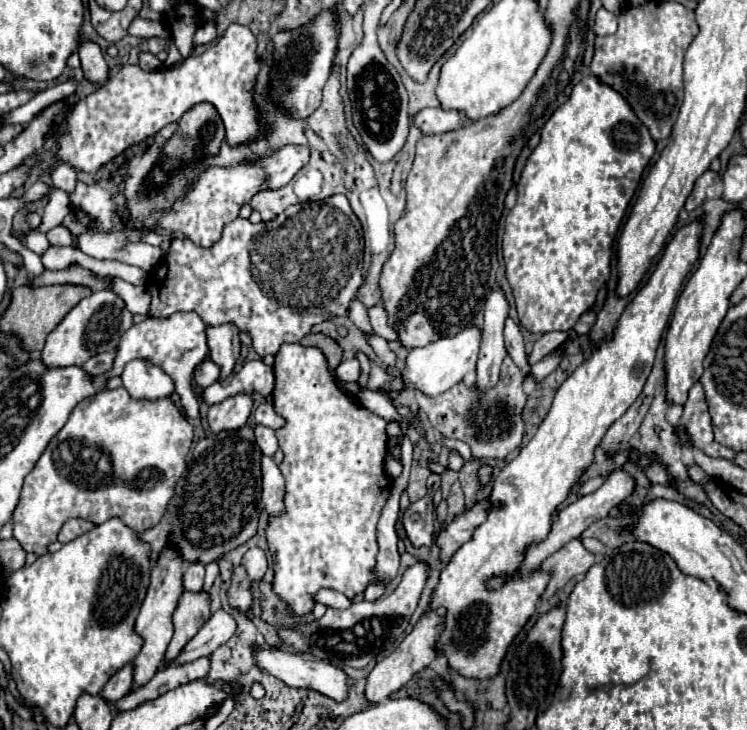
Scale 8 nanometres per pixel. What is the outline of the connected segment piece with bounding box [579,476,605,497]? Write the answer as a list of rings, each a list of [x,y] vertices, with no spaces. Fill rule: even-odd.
[[[602,476],[590,479],[580,484],[579,497],[585,496],[593,491],[596,491],[604,483],[605,479]]]

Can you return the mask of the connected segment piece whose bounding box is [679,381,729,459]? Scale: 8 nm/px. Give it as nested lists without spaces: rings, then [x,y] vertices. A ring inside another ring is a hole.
[[[699,381],[689,391],[689,399],[683,405],[683,415],[681,415],[679,425],[683,425],[687,429],[693,443],[703,453],[707,453],[709,457],[729,459],[729,447],[723,447],[723,445],[715,443],[715,439],[713,439],[713,425],[711,425],[709,405],[707,405],[707,399],[705,399],[703,385]]]

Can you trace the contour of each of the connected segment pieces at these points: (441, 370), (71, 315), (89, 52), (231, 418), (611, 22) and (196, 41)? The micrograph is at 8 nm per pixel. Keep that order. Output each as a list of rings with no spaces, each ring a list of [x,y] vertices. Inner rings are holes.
[[[475,325],[465,327],[455,337],[441,337],[425,347],[417,347],[407,357],[405,367],[405,379],[411,387],[421,389],[425,395],[435,397],[451,389],[455,383],[463,381],[467,373],[475,373],[477,355],[479,355],[479,343],[481,343],[481,329]]]
[[[95,291],[93,295],[79,301],[65,315],[65,319],[49,333],[41,361],[49,369],[71,367],[71,365],[81,367],[93,355],[115,349],[119,339],[131,325],[133,325],[133,315],[127,311],[125,303],[113,291]]]
[[[79,39],[77,53],[81,57],[81,67],[83,67],[85,79],[89,79],[89,81],[103,81],[107,77],[105,57],[103,57],[101,47],[95,41]]]
[[[235,395],[217,405],[211,405],[207,415],[211,431],[221,433],[221,431],[241,429],[251,415],[251,405],[253,401],[249,395]]]
[[[601,7],[601,9],[597,11],[593,31],[595,31],[595,35],[609,35],[609,33],[615,33],[615,31],[617,31],[617,15]]]
[[[203,23],[197,27],[197,31],[193,33],[193,45],[207,45],[211,41],[215,41],[215,25],[213,23]]]

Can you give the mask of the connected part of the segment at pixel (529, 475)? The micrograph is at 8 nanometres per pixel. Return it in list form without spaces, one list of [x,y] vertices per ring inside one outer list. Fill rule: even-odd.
[[[695,221],[691,225],[685,225],[683,229],[677,231],[673,241],[665,247],[665,253],[661,261],[657,263],[653,275],[649,277],[647,285],[633,297],[633,301],[627,305],[625,313],[621,315],[615,335],[609,343],[603,343],[597,351],[593,351],[583,365],[575,369],[575,373],[559,387],[553,405],[549,413],[545,415],[543,423],[539,425],[537,433],[533,439],[519,449],[519,455],[513,457],[495,477],[493,489],[489,495],[489,513],[485,523],[481,523],[475,531],[473,537],[461,545],[451,561],[443,567],[439,575],[439,583],[435,585],[429,601],[429,609],[445,609],[445,621],[443,621],[443,631],[439,633],[435,641],[435,653],[445,655],[447,663],[453,671],[467,679],[493,679],[501,671],[501,663],[507,655],[509,645],[513,639],[521,633],[523,625],[531,619],[531,615],[537,609],[537,601],[541,599],[543,591],[549,585],[551,571],[543,571],[541,567],[521,573],[521,565],[525,561],[527,549],[531,545],[537,545],[545,541],[551,533],[553,525],[553,515],[557,507],[569,497],[569,491],[573,485],[579,483],[583,471],[589,469],[593,463],[593,453],[597,445],[601,443],[603,435],[611,427],[613,421],[617,421],[641,395],[643,385],[651,373],[653,359],[657,345],[661,341],[661,333],[669,323],[671,311],[673,311],[673,301],[683,285],[683,279],[691,271],[691,265],[699,257],[699,239],[701,239],[701,223]],[[493,577],[501,577],[505,583],[499,589],[489,589],[487,581]]]

